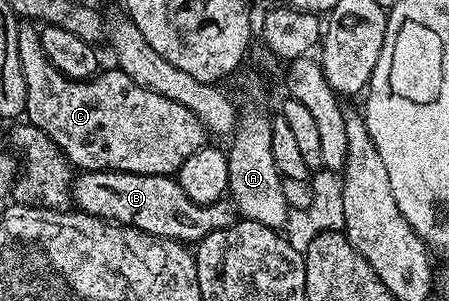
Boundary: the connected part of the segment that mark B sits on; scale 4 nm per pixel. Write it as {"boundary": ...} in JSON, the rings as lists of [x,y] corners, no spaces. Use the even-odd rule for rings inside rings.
{"boundary":[[[120,170],[83,172],[74,179],[71,196],[74,205],[93,220],[130,226],[152,239],[170,240],[175,244],[198,244],[213,232],[230,231],[230,226],[237,222],[234,202],[220,200],[208,206],[197,204],[185,196],[174,177],[165,174],[130,174]]]}

